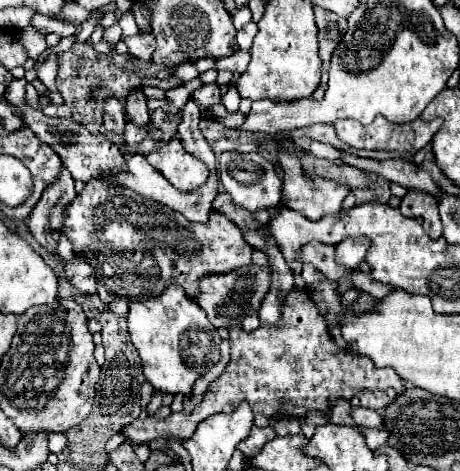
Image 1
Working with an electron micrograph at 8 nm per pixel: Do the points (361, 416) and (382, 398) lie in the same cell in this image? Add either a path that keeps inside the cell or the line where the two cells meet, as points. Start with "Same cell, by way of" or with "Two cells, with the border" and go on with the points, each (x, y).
Two cells, with the border (351, 407), (365, 407), (369, 408), (369, 410), (376, 410), (382, 413)

